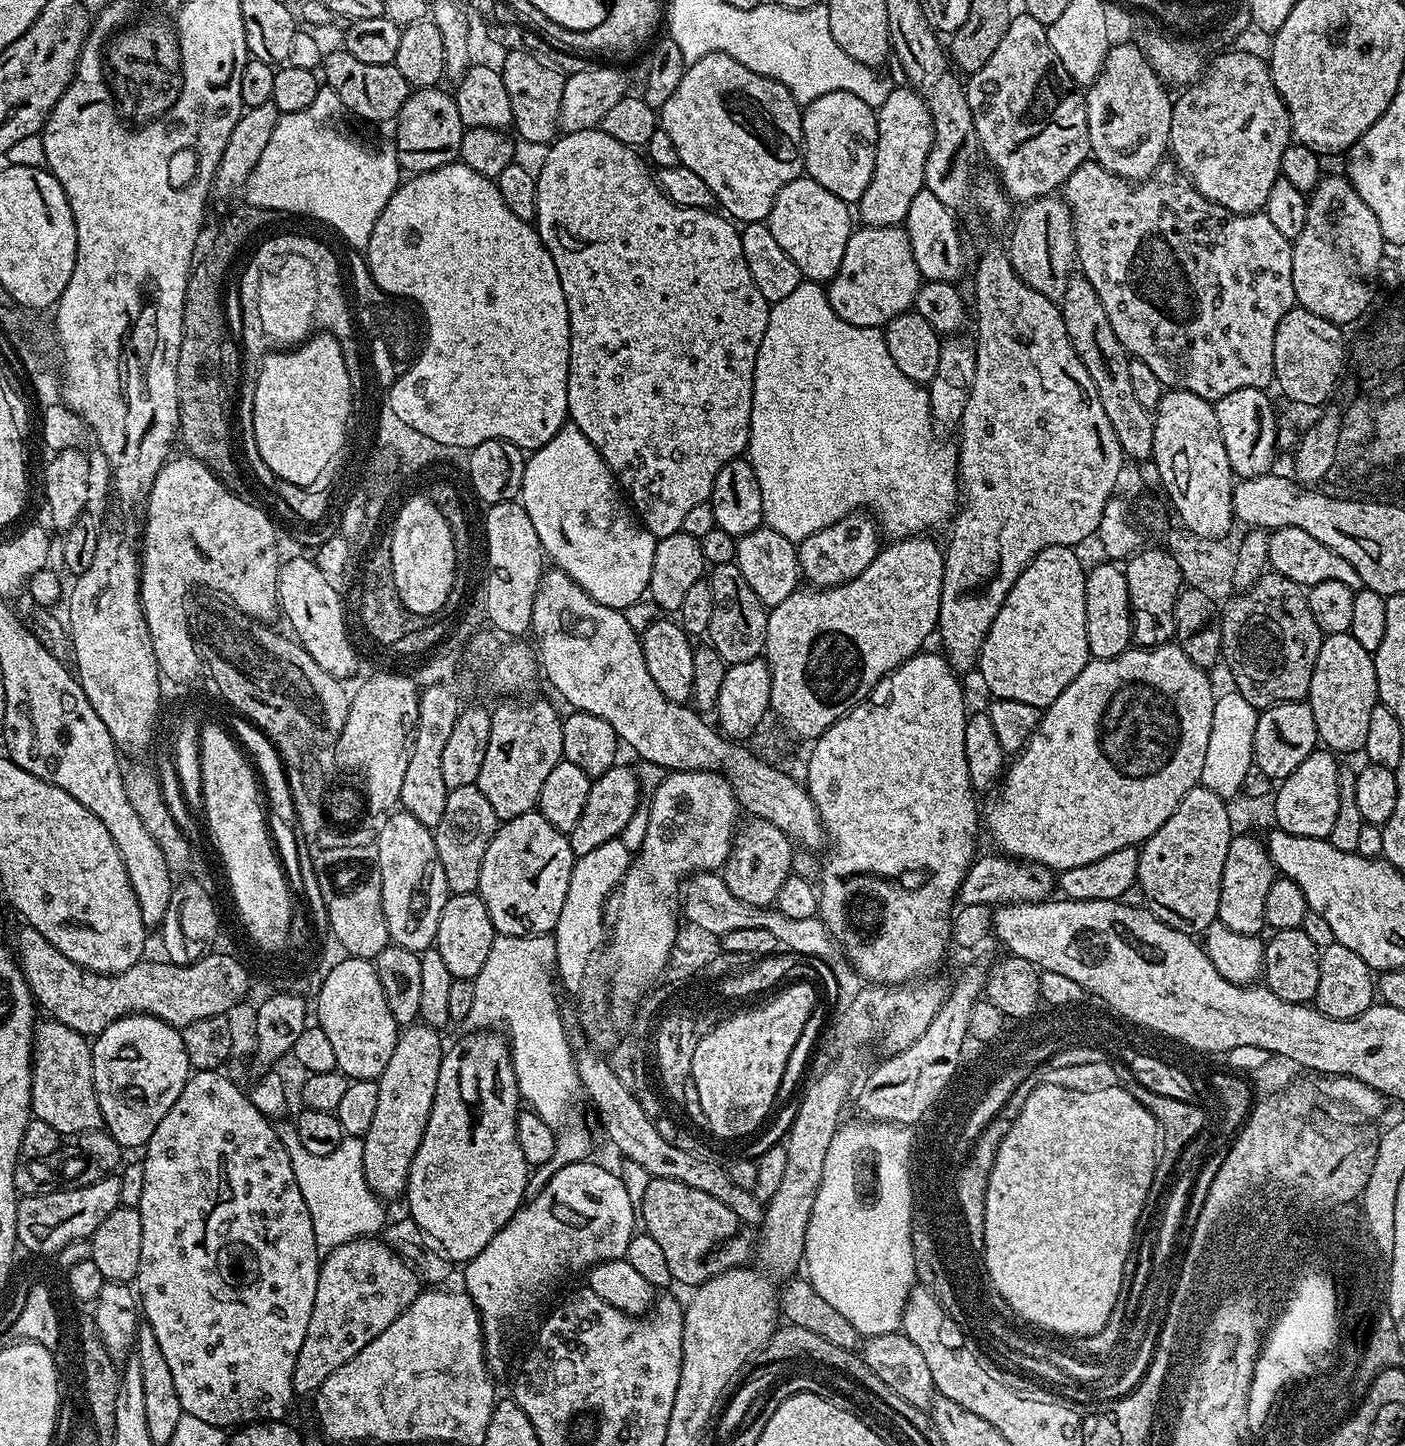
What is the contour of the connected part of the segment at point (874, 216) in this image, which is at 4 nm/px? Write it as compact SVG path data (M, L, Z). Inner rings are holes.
M896 86L878 109L876 125L878 146L874 174L870 178L870 186L866 186L866 194L862 194L858 201L858 220L869 228L895 228L903 225L910 202L914 202L914 194L925 188L926 158L932 145L932 119L926 102L917 92L907 86Z

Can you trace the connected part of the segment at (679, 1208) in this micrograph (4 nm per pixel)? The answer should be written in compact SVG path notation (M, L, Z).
M652 1178L644 1188L644 1197L638 1200L638 1216L642 1221L643 1231L648 1233L654 1242L666 1254L666 1262L670 1265L670 1274L678 1285L692 1284L699 1286L731 1268L738 1268L749 1263L754 1256L754 1240L748 1237L749 1229L744 1221L730 1210L730 1206L722 1206L718 1198L706 1194L706 1190L694 1190L694 1186L686 1186L686 1182L674 1182L670 1178Z

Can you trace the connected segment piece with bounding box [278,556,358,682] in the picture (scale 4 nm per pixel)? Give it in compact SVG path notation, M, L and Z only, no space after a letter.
M296 556L293 560L285 559L280 565L278 578L279 611L284 612L288 624L293 628L295 639L326 670L326 674L337 676L340 681L347 681L347 676L356 672L358 656L348 650L346 633L340 628L340 604L338 598L341 593L330 582L326 582L326 574L322 570L316 572L318 566L312 568L315 559L308 556Z

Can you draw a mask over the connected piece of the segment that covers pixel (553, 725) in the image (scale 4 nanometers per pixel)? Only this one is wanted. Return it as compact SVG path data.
M548 700L529 704L500 704L491 709L490 742L486 742L486 759L478 770L475 786L490 802L497 821L513 820L533 811L540 803L542 785L550 770L564 759L562 716Z

